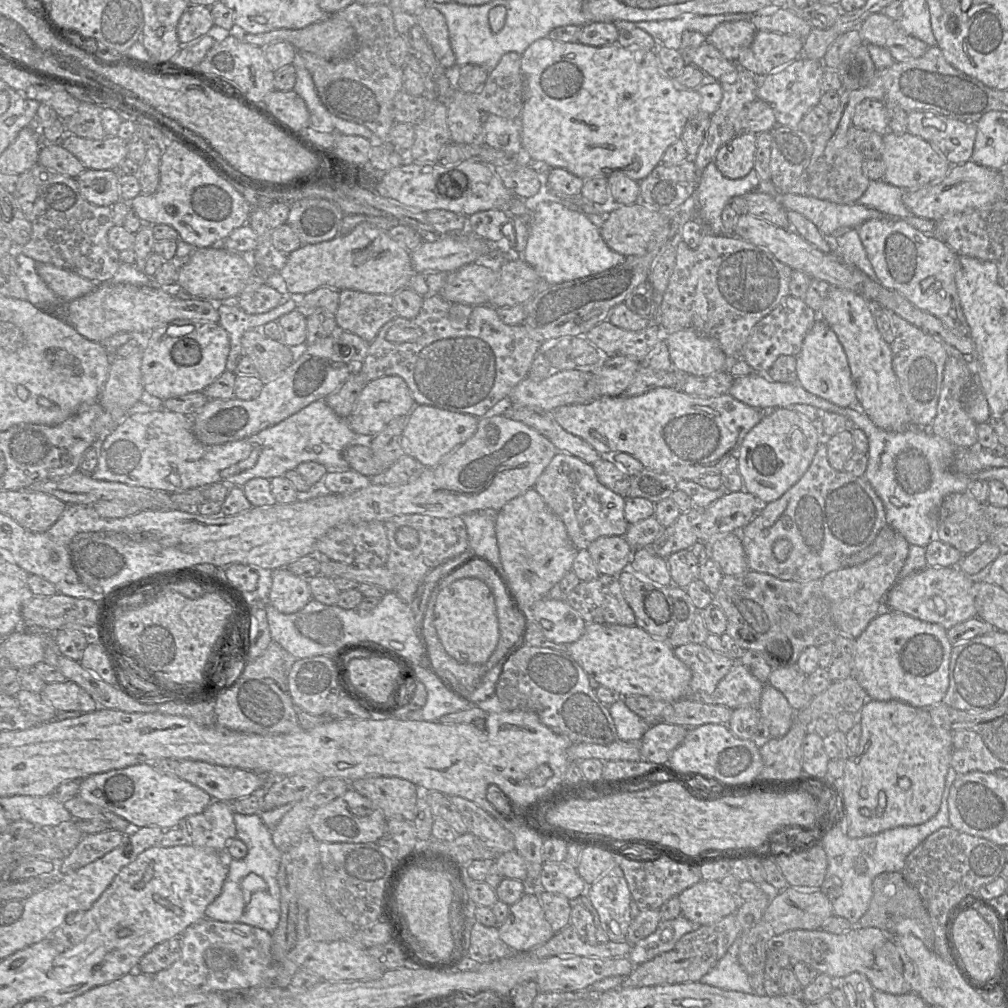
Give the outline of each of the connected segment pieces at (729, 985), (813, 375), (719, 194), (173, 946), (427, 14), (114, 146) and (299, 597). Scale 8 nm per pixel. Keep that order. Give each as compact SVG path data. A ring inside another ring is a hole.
M735 940L719 962L699 981L725 990L752 994L750 975L738 961L740 941Z
M819 318L804 338L797 360L798 383L807 391L840 407L855 406L856 386L844 348L835 332Z
M715 161L710 162L698 180L694 193L689 198L688 209L693 219L697 219L707 233L736 237L724 232L722 211L735 196L745 196L757 190L761 180L753 168L748 175L740 179L729 179L722 175Z
M175 936L158 945L145 954L138 963L137 971L154 976L161 970L169 968L181 956L182 942Z
M425 7L414 16L442 67L446 70L456 68L456 59L443 14L435 8Z
M66 134L60 144L79 159L86 169L116 170L127 157L127 142L117 135L93 140Z
M287 568L272 572L272 586L268 602L283 614L303 609L312 599L309 580L291 573Z

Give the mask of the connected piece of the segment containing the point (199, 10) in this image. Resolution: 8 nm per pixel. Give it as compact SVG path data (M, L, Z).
M190 5L179 19L177 36L182 45L187 45L208 34L214 26L210 7Z

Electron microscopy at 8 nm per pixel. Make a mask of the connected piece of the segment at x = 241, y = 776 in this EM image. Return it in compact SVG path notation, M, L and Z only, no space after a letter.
M180 760L177 776L206 791L214 800L233 803L265 786L264 778L250 770L198 760Z

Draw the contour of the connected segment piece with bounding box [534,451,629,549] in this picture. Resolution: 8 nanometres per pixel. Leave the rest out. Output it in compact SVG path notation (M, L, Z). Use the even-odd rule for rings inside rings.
M556 452L538 477L534 489L563 521L577 549L587 549L591 542L601 536L624 536L627 531L629 524L624 517L626 498L601 484L591 464L569 453Z

